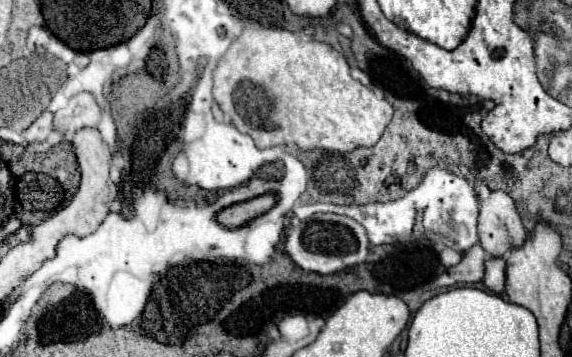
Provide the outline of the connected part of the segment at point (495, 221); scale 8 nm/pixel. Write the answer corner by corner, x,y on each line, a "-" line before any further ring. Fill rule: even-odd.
492,190
490,196
480,202
478,234
482,248
490,256
504,256
526,240
526,228
510,194

